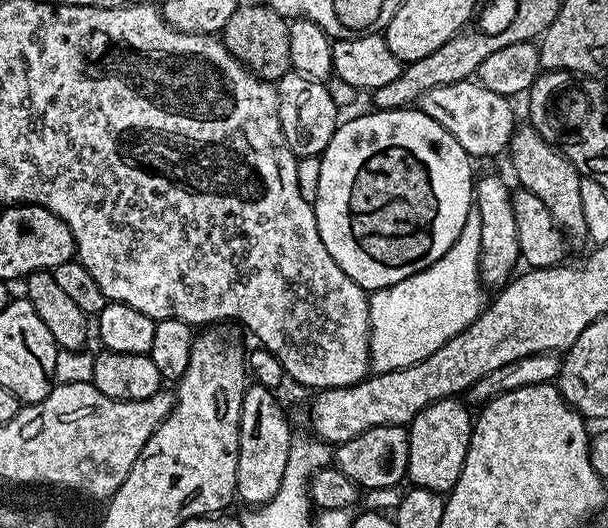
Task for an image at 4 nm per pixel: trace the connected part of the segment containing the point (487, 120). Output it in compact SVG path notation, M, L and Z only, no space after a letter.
M478 79L462 80L445 86L433 86L417 101L419 111L429 114L433 122L445 126L467 155L472 158L478 156L495 156L498 152L508 151L511 135L515 133L517 121L515 112L511 109L512 101L501 94L493 94Z

